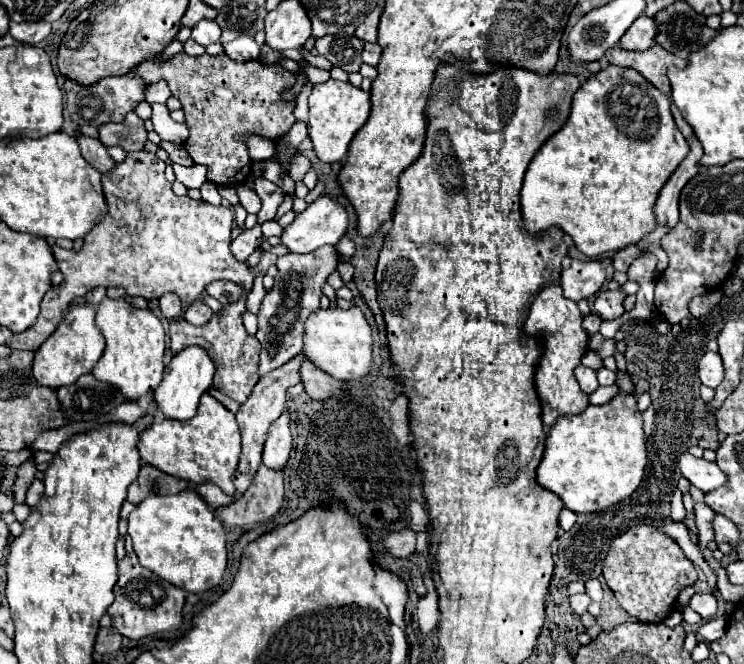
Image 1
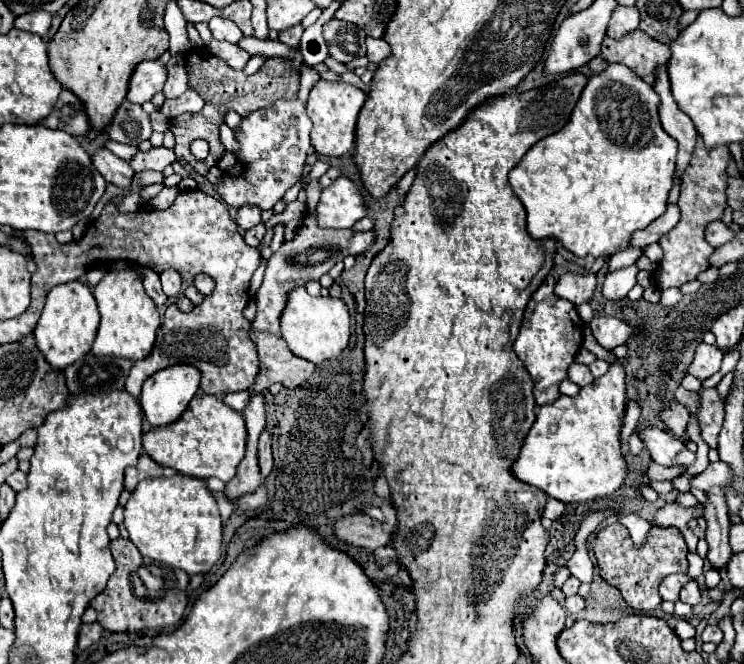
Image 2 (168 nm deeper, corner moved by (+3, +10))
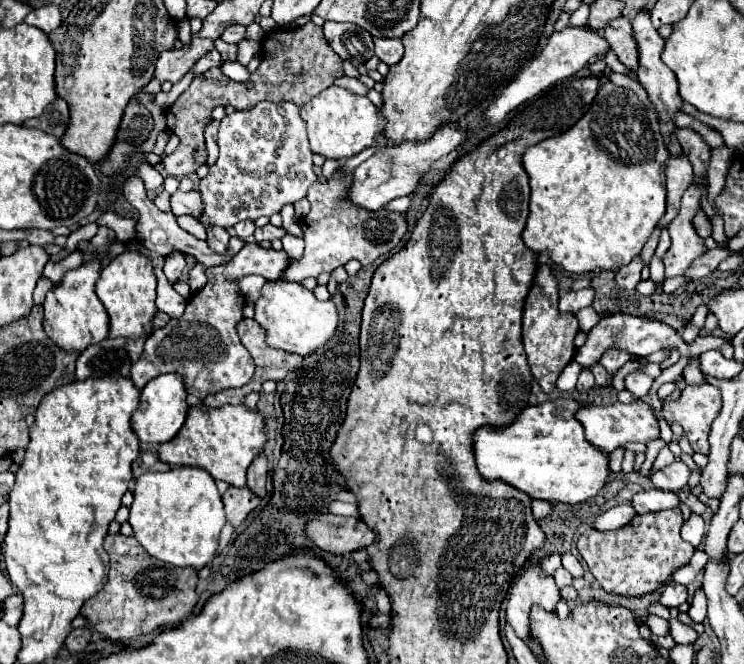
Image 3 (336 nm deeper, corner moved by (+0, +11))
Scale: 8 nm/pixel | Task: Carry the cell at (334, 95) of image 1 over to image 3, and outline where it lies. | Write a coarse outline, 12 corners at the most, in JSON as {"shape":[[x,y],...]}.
{"shape":[[335,85],[307,101],[311,151],[349,159],[385,125],[365,95]]}

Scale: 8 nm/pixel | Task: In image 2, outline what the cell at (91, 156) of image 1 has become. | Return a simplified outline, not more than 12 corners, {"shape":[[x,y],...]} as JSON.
{"shape":[[102,148],[92,158],[108,184],[130,188],[134,170]]}

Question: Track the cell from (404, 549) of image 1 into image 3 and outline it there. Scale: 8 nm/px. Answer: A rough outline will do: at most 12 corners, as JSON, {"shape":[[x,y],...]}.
{"shape":[[321,513],[307,537],[323,551],[365,549],[375,533],[361,517]]}

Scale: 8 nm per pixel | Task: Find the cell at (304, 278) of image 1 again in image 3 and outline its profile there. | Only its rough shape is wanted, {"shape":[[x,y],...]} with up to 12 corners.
{"shape":[[337,171],[307,191],[305,253],[277,281],[369,265],[399,245],[405,215],[345,199]]}

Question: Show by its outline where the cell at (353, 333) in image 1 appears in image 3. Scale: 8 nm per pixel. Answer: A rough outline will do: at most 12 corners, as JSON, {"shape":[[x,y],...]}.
{"shape":[[267,281],[255,321],[271,347],[305,357],[337,335],[333,301]]}

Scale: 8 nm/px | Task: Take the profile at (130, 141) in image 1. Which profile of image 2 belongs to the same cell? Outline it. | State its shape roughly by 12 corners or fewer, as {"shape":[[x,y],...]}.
{"shape":[[126,100],[106,134],[138,146],[152,134],[150,116]]}

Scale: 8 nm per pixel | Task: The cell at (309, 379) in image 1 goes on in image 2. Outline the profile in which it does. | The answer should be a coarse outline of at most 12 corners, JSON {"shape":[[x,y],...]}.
{"shape":[[250,328],[260,370],[250,392],[270,384],[300,386],[314,364],[296,358],[286,342]]}

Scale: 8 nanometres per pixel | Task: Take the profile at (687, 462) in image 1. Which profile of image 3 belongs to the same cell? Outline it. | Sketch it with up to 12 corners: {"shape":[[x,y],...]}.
{"shape":[[645,401],[587,405],[575,415],[589,443],[611,453],[659,439]]}

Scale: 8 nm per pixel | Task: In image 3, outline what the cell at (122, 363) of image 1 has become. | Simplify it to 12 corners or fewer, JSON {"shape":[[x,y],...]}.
{"shape":[[135,251],[101,269],[109,339],[147,339],[155,273]]}

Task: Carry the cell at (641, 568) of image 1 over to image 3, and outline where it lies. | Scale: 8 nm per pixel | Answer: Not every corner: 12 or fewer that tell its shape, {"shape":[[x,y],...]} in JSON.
{"shape":[[681,509],[587,529],[577,549],[607,593],[643,597],[689,563]]}

